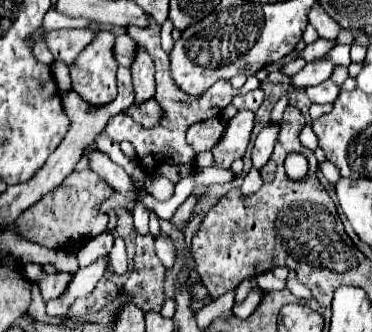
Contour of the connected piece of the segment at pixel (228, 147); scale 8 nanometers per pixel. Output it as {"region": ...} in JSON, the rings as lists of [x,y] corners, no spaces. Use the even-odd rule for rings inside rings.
{"region":[[[242,110],[238,112],[226,126],[222,138],[218,140],[218,144],[212,148],[214,154],[214,166],[216,168],[230,168],[230,164],[236,158],[242,158],[246,152],[246,146],[250,142],[250,134],[252,134],[252,126],[254,126],[254,112]]]}

